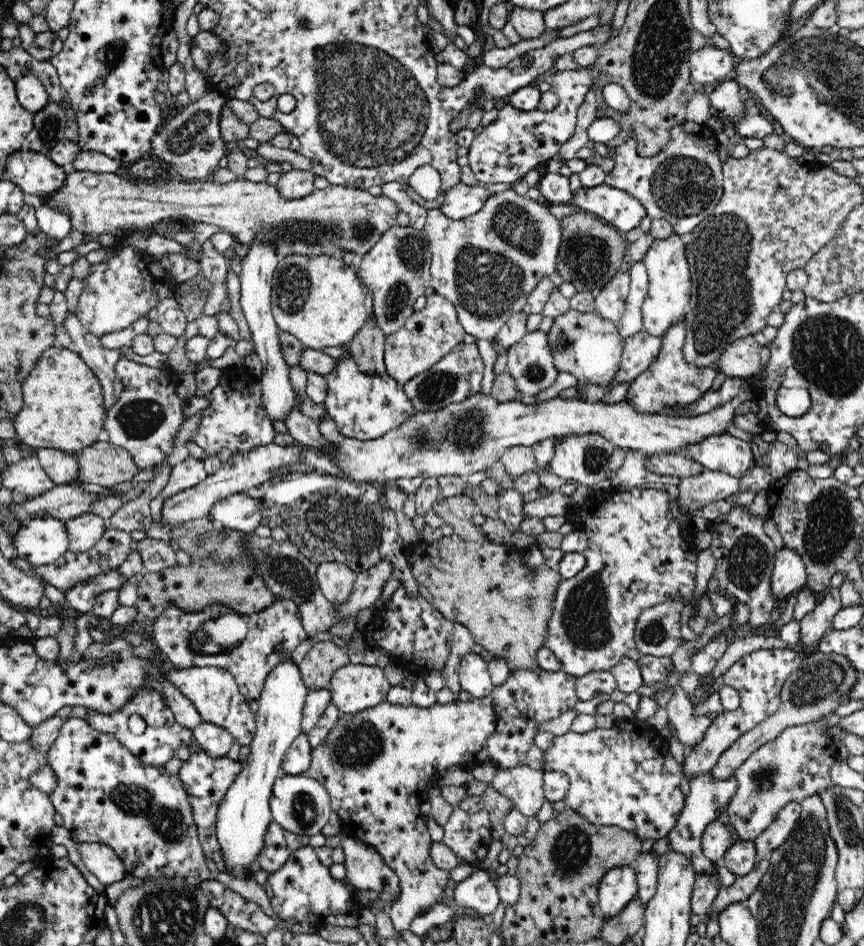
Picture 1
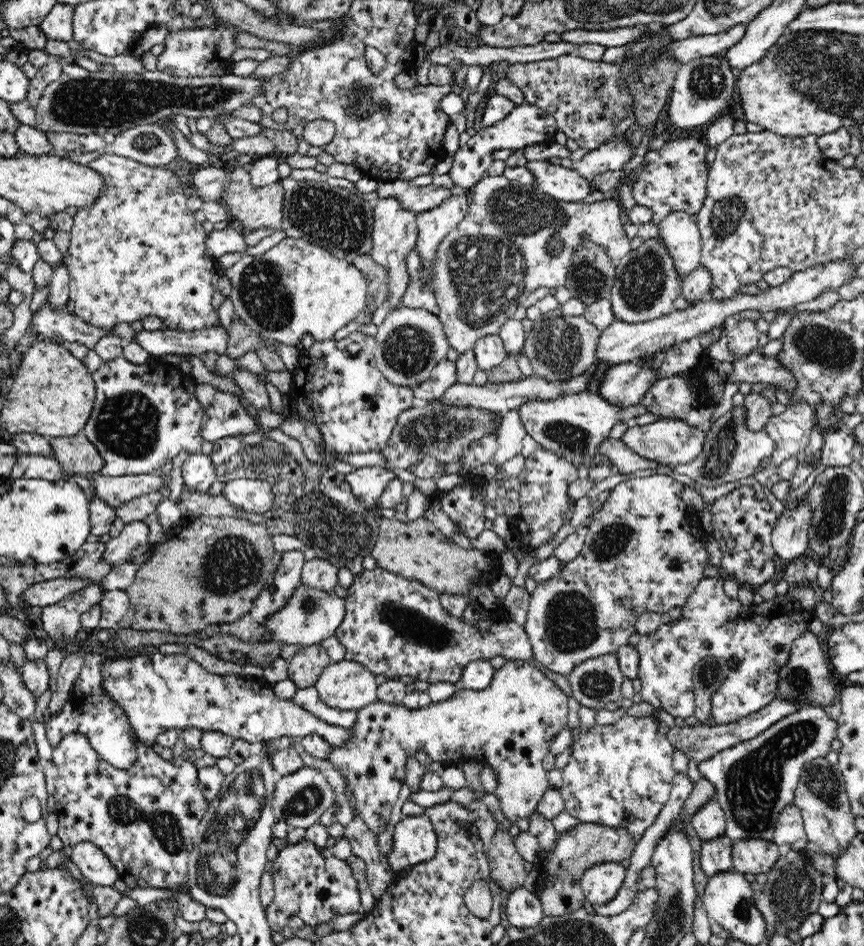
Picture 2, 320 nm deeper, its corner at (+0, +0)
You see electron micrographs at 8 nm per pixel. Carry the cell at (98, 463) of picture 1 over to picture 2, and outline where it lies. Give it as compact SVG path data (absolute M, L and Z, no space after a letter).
M80 431L79 434L66 437L48 438L54 456L70 475L89 476L102 468L102 455Z

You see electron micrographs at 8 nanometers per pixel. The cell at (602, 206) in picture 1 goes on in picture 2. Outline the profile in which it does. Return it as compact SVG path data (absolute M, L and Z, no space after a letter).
M527 160L525 168L534 176L537 190L557 200L579 202L590 192L597 193L593 182L587 182L575 169L568 170L548 160Z

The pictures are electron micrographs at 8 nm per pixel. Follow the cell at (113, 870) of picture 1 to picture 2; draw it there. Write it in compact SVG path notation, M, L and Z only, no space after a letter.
M92 842L75 844L69 858L82 876L94 885L112 886L120 877L104 851Z

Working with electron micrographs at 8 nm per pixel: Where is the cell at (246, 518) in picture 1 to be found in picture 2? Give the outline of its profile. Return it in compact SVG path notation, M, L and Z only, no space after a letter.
M236 478L224 483L223 495L236 508L248 512L268 512L274 504L274 492L264 479Z

